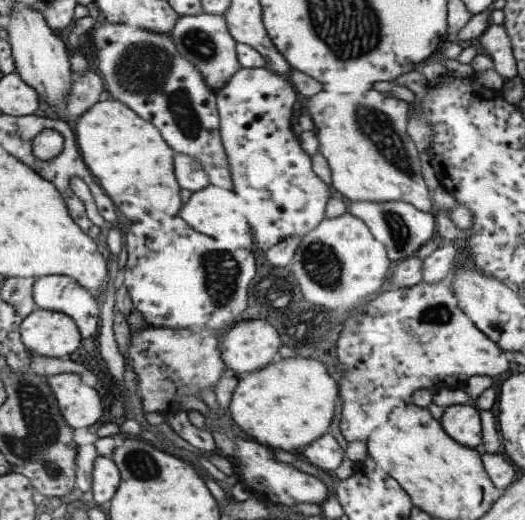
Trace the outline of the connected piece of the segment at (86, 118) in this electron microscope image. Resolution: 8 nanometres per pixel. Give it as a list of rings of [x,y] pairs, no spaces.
[[[113,98],[96,103],[95,107],[91,106],[91,109],[79,116],[78,121],[77,139],[84,161],[89,163],[93,175],[101,179],[101,187],[105,187],[109,195],[113,195],[113,201],[122,215],[129,221],[139,221],[145,215],[153,215],[153,211],[163,211],[169,215],[180,213],[184,205],[181,201],[181,187],[175,179],[177,153],[165,141],[156,124],[141,119],[141,116],[128,104]]]

